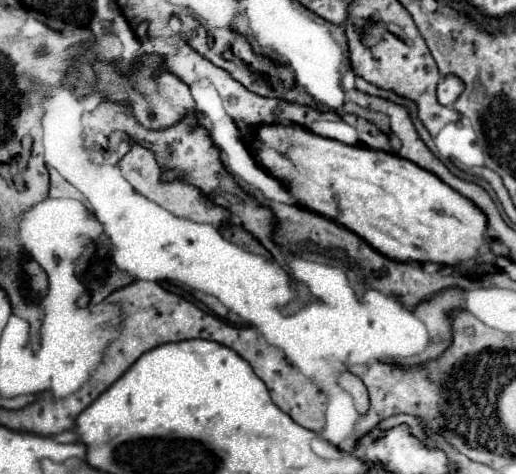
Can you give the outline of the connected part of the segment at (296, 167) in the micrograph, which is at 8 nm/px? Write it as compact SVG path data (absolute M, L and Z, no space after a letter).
M259 125L259 129L255 131L251 143L249 143L249 149L255 153L255 159L257 163L275 179L279 179L287 191L297 199L299 205L303 205L305 209L309 211L315 211L319 215L325 215L329 219L333 219L335 223L347 227L349 231L361 235L373 249L377 249L379 253L383 253L385 257L389 259L397 259L397 261L435 261L435 263L445 263L445 265L455 265L455 267L475 267L475 273L485 273L485 271L491 271L495 267L493 259L495 255L491 253L491 239L487 239L485 235L485 229L487 229L487 219L485 215L469 201L465 199L463 195L459 195L457 191L453 191L449 185L441 183L441 179L437 179L437 175L417 167L415 163L409 163L407 159L401 159L393 153L387 153L387 151L373 151L369 147L361 147L361 145L345 145L341 141L335 141L335 139L327 139L327 137L321 137L321 135L315 135L307 129L301 129L301 127L291 127L291 125Z

